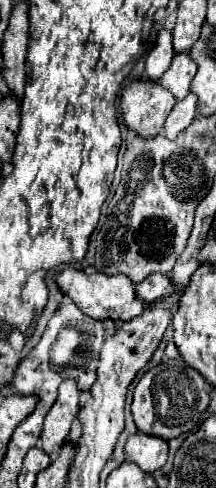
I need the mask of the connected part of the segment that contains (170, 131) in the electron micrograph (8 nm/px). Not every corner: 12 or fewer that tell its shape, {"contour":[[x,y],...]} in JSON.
{"contour":[[196,95],[176,103],[164,123],[166,137],[176,139],[196,117]]}

